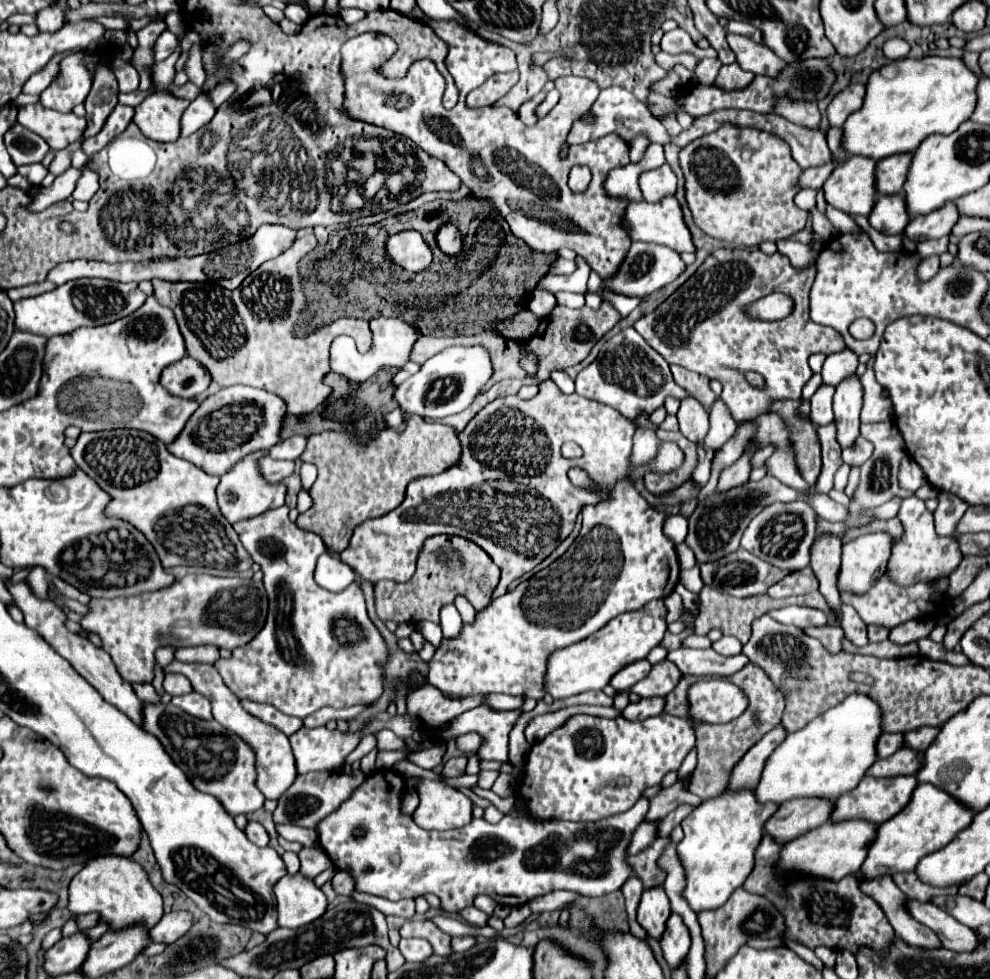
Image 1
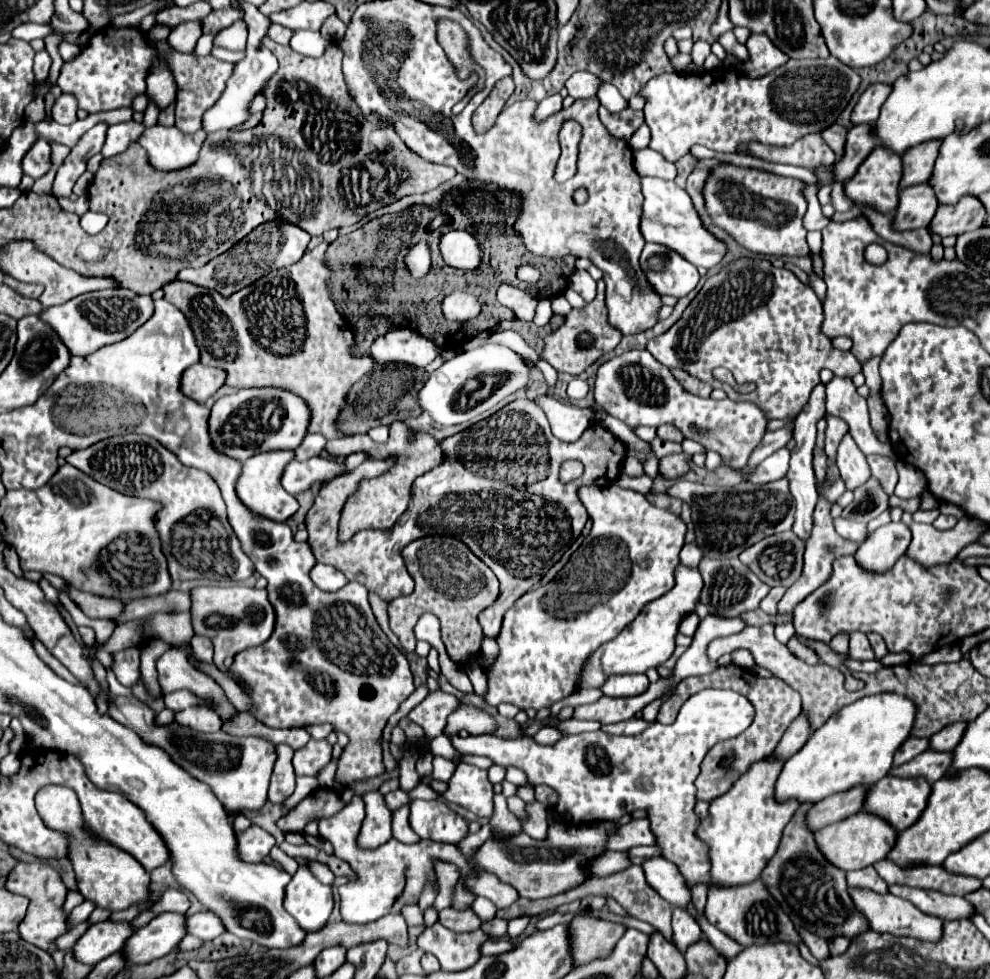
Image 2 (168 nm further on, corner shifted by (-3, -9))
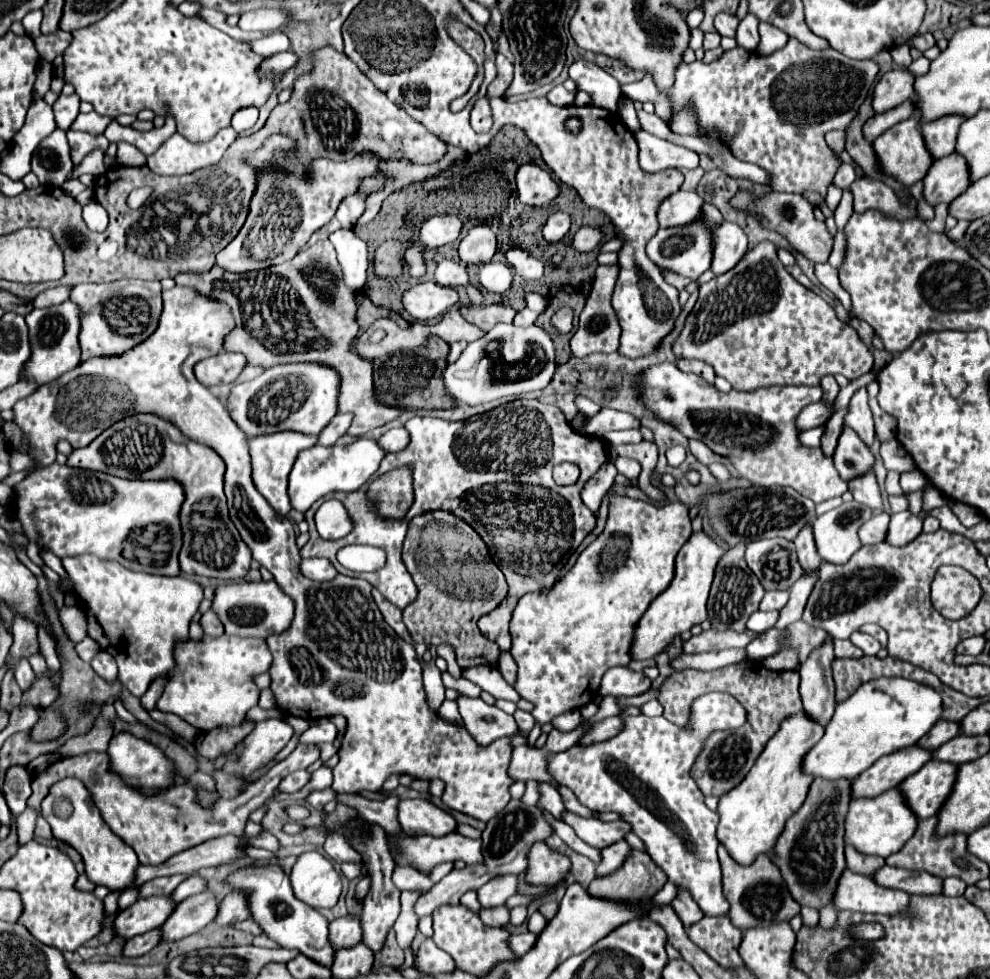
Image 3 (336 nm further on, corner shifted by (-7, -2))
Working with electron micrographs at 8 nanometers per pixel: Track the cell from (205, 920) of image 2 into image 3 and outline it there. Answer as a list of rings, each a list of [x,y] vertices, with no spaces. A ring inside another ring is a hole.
[[[230,893],[220,901],[220,911],[214,919],[214,923],[220,925],[230,925],[230,923],[238,923],[250,917],[248,905],[246,905],[246,897],[242,893]]]

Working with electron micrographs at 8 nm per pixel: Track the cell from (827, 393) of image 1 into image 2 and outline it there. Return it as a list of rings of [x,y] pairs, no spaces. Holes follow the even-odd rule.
[[[826,416],[826,422],[828,422],[828,428],[826,428],[826,454],[828,454],[828,460],[834,462],[838,444],[848,434],[848,426],[844,426],[844,422],[840,422],[840,418],[832,418],[832,416]]]

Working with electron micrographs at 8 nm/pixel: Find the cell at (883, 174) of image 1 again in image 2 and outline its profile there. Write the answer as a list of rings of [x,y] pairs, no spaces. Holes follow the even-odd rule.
[[[924,142],[924,146],[912,146],[912,150],[906,150],[902,156],[904,174],[900,188],[928,182],[934,170],[938,150],[940,150],[940,142]]]

